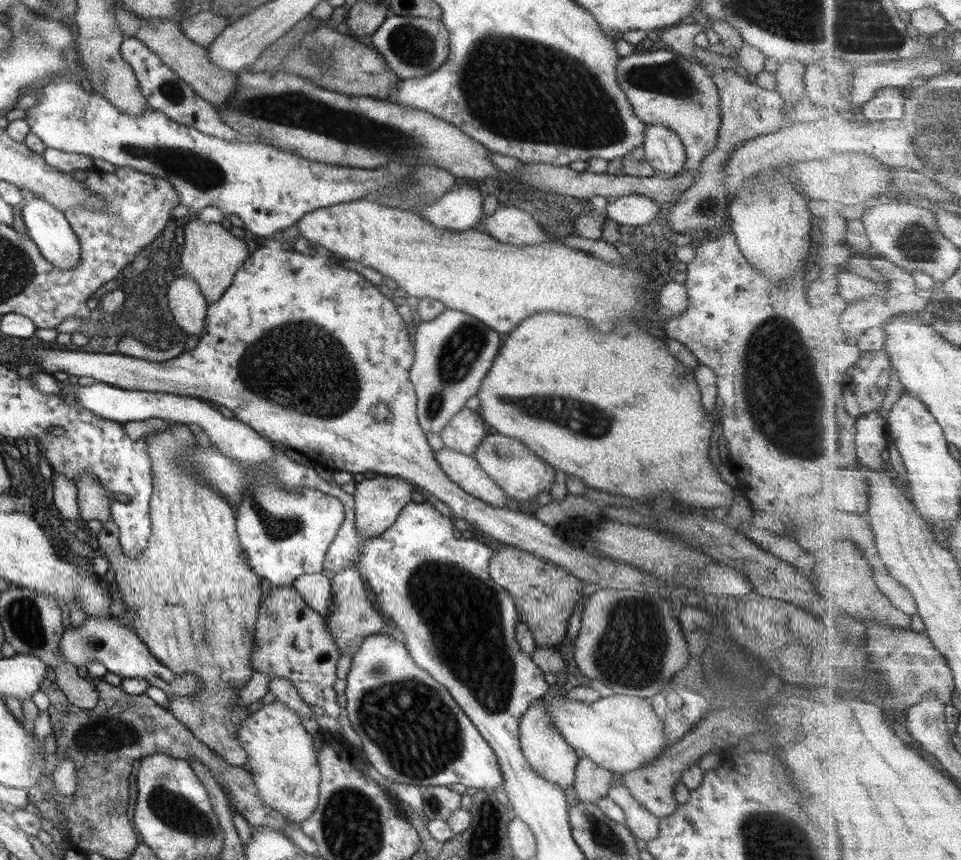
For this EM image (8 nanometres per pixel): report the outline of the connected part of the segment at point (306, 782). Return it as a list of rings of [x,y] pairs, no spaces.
[[[277,700],[262,705],[255,712],[248,715],[236,729],[236,738],[248,756],[251,782],[256,788],[256,794],[260,799],[281,816],[290,822],[300,823],[314,811],[318,803],[318,788],[320,768],[316,761],[316,752],[313,749],[311,735],[305,731],[299,723],[299,717],[294,710],[287,708],[285,704]]]

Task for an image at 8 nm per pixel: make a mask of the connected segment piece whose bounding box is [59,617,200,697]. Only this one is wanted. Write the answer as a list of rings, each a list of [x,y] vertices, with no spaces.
[[[109,617],[108,619],[83,619],[83,623],[77,627],[68,625],[61,634],[61,640],[59,640],[59,655],[67,664],[71,664],[74,667],[85,666],[87,662],[97,661],[103,664],[106,668],[106,672],[109,674],[115,674],[121,678],[141,678],[146,680],[149,685],[160,688],[167,696],[175,695],[176,697],[192,697],[197,691],[200,682],[196,680],[196,676],[192,672],[184,672],[180,676],[174,676],[171,671],[167,670],[151,653],[148,649],[139,641],[139,638],[134,634],[133,630],[127,623],[121,618]]]

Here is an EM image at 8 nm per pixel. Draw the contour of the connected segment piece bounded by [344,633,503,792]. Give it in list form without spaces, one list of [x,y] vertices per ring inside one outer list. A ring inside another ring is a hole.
[[[373,634],[367,636],[351,657],[349,671],[344,678],[347,718],[361,740],[361,748],[370,767],[391,782],[423,786],[463,784],[476,790],[494,792],[501,787],[500,766],[496,754],[479,734],[473,723],[463,714],[447,690],[437,684],[427,671],[419,668],[396,636]]]

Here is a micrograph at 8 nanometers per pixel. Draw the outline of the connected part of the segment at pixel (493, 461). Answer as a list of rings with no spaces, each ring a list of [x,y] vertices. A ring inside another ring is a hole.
[[[486,434],[471,456],[485,471],[485,474],[499,485],[501,492],[517,502],[532,502],[533,498],[542,492],[549,492],[549,487],[553,484],[554,468],[530,451],[521,441],[518,440],[515,444],[515,439],[511,440],[503,434]],[[515,450],[517,450],[517,454],[515,454]]]

